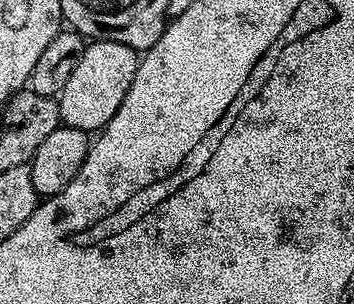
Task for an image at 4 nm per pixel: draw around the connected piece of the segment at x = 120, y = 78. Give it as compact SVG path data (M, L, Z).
M92 40L84 44L81 60L57 98L60 122L88 131L104 129L109 119L117 115L117 107L121 107L125 95L129 95L129 83L133 83L133 75L137 75L139 58L140 54L125 47L125 43Z

